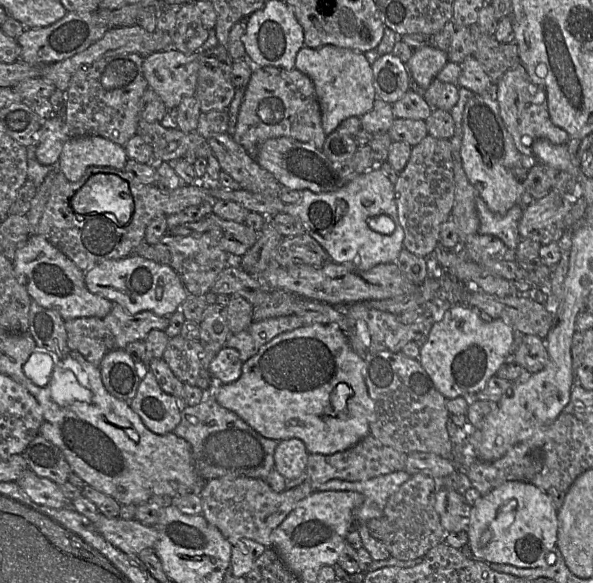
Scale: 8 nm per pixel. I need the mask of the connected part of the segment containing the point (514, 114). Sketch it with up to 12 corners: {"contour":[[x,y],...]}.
{"contour":[[521,63],[494,84],[501,120],[521,154],[539,138],[570,139]]}

